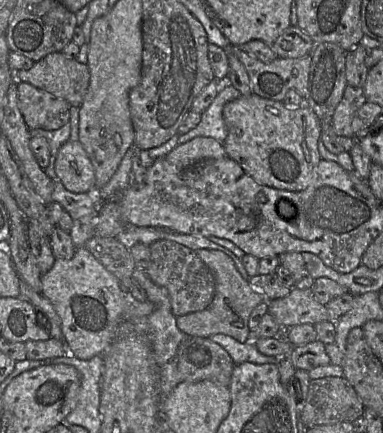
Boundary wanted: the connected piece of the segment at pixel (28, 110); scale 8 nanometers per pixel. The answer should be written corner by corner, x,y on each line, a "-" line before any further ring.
18,81
16,89
19,110
30,130
42,128
52,117
71,107
66,100
26,82

